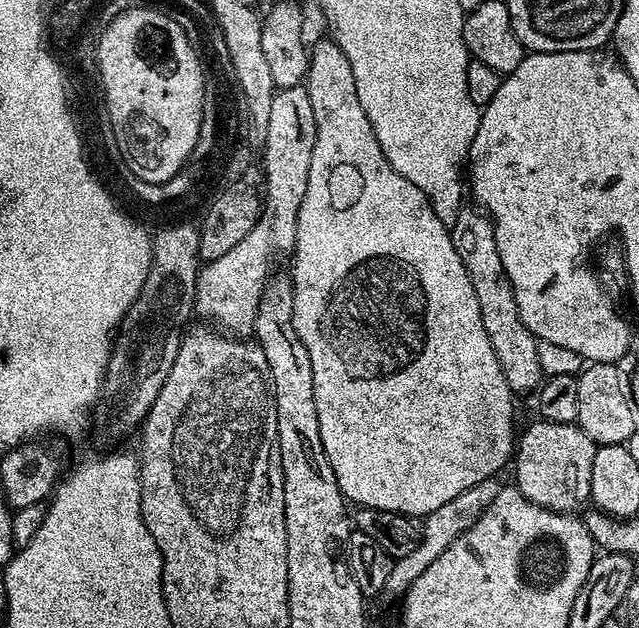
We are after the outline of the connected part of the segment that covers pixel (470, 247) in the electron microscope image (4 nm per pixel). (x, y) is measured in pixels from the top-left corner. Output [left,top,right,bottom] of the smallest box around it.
[450,208,545,394]

